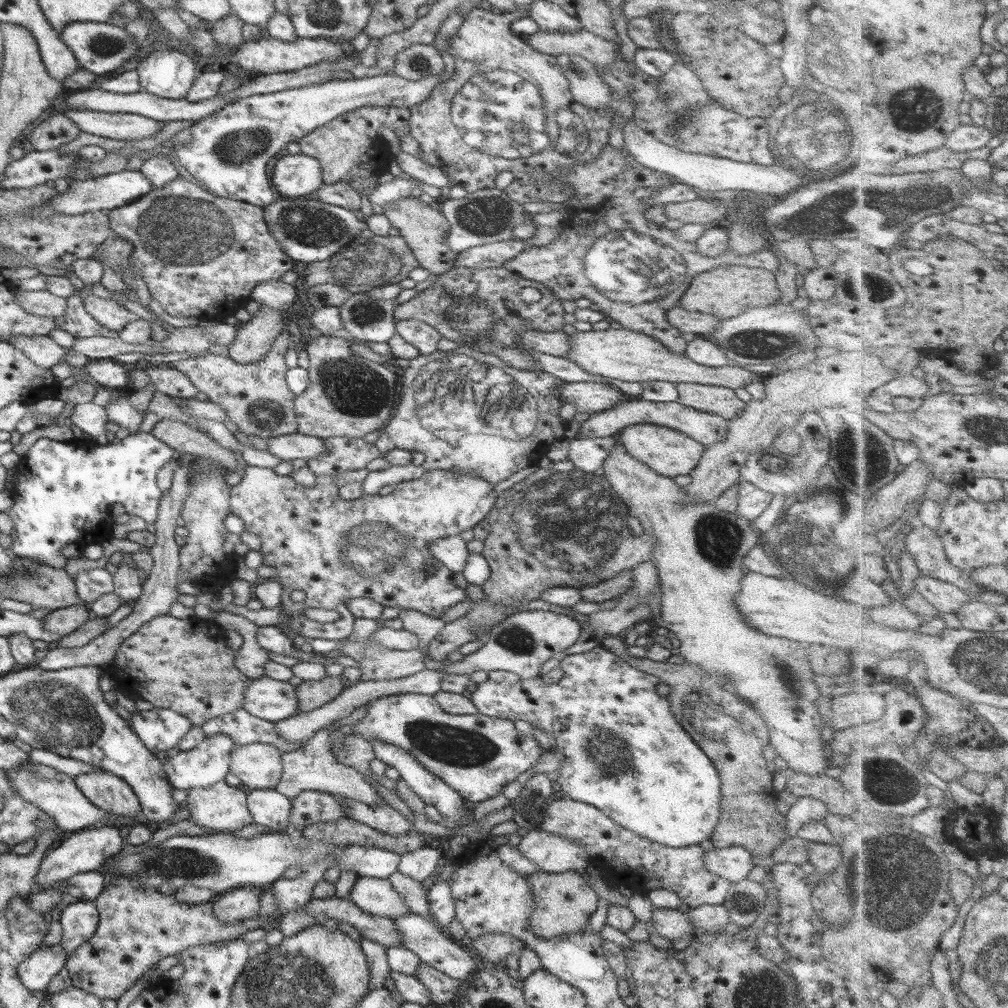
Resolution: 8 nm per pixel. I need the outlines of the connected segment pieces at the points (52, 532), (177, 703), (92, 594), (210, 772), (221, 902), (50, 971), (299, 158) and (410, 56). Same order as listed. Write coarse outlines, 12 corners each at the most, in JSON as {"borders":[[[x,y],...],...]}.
{"borders":[[[143,431],[39,438],[14,466],[12,552],[63,568],[110,537],[153,524],[177,456]],[[163,614],[108,672],[200,727],[242,708],[235,652]],[[104,568],[80,570],[75,592],[86,604],[113,593],[112,574]],[[206,736],[162,767],[172,789],[201,790],[224,780],[237,746]],[[244,886],[217,895],[213,916],[227,926],[255,917],[261,891]],[[41,945],[19,963],[28,989],[45,991],[69,954]],[[283,155],[270,184],[280,197],[311,197],[323,184],[315,158]],[[415,44],[395,55],[393,74],[419,80],[441,72],[431,44]]]}

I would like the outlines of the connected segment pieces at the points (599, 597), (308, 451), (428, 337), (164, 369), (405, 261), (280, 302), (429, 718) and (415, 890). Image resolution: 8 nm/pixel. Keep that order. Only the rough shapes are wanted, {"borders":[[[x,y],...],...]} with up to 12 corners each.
{"borders":[[[631,570],[579,588],[582,601],[599,604],[631,587]],[[295,432],[265,440],[282,462],[307,462],[323,453],[321,439]],[[394,322],[402,340],[419,355],[437,351],[441,337],[427,324]],[[166,365],[144,371],[155,391],[172,400],[198,392],[187,376]],[[401,236],[353,239],[307,263],[305,288],[368,292],[418,265]],[[258,282],[249,300],[280,310],[295,307],[294,285]],[[432,696],[367,702],[353,733],[406,750],[469,806],[544,751]],[[395,872],[386,878],[410,913],[432,921],[426,891]]]}

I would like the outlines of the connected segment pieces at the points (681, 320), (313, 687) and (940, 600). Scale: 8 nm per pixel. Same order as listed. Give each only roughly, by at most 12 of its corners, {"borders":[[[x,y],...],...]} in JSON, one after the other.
{"borders":[[[669,309],[665,320],[679,333],[709,336],[719,320],[709,314]],[[340,676],[295,682],[294,714],[332,701],[343,689]],[[923,574],[916,590],[940,612],[974,600],[962,588]]]}

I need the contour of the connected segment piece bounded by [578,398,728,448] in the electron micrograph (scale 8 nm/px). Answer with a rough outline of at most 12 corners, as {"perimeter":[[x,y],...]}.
{"perimeter":[[623,400],[591,413],[578,433],[609,437],[647,423],[679,431],[704,448],[727,421],[676,400]]}

